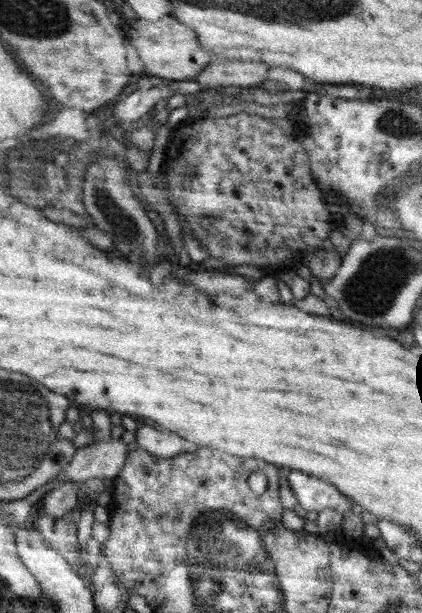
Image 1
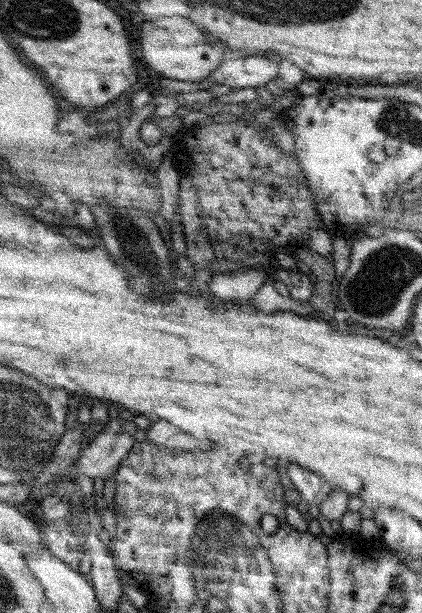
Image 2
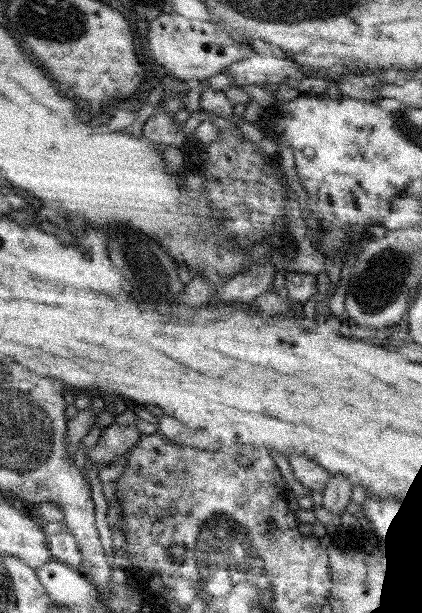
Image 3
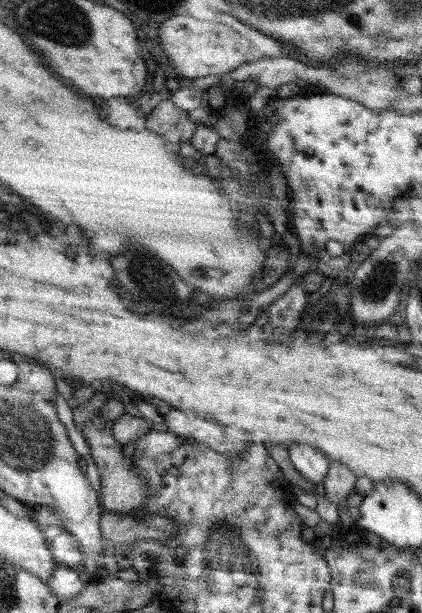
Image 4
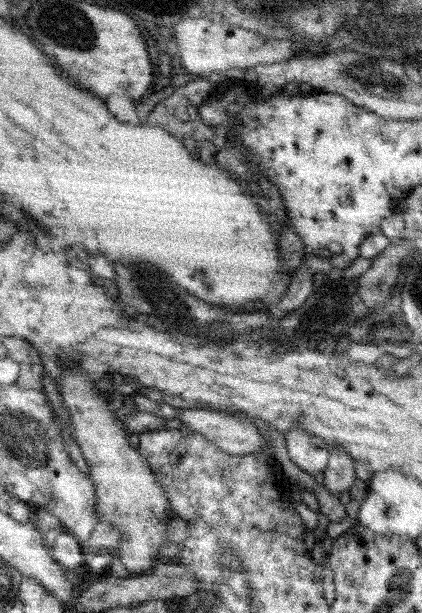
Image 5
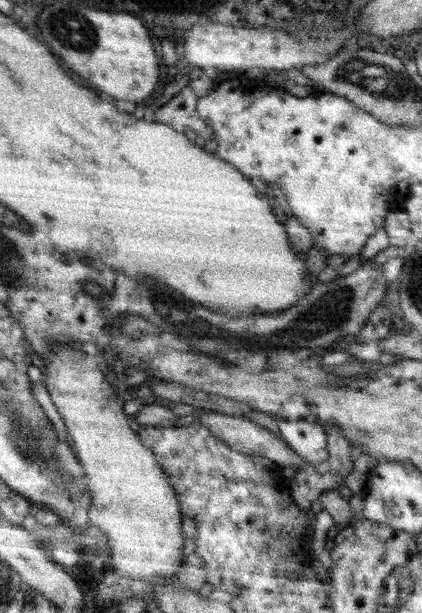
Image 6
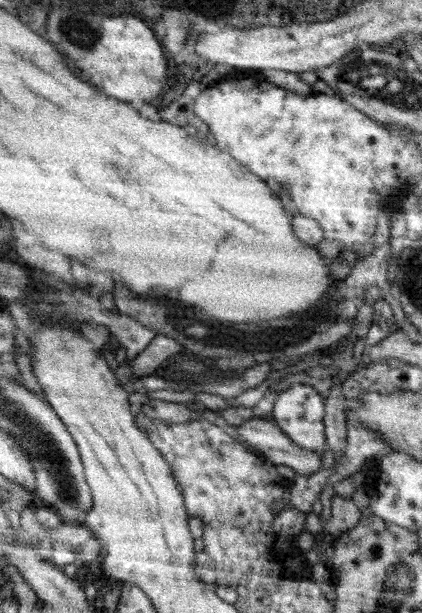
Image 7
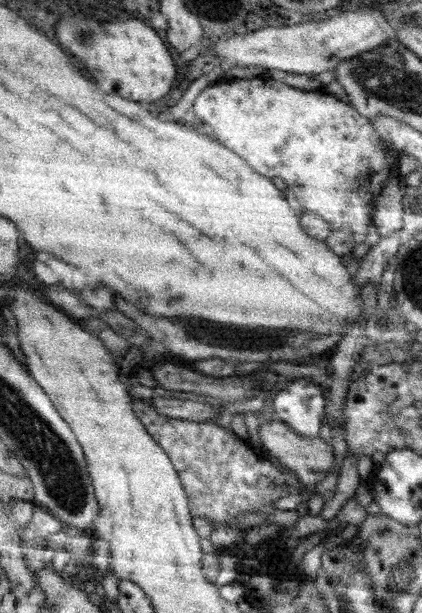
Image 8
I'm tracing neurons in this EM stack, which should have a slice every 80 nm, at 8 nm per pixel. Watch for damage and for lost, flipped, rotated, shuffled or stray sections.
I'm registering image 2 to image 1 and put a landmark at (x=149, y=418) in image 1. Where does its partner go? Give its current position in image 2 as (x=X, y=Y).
(x=149, y=418)

